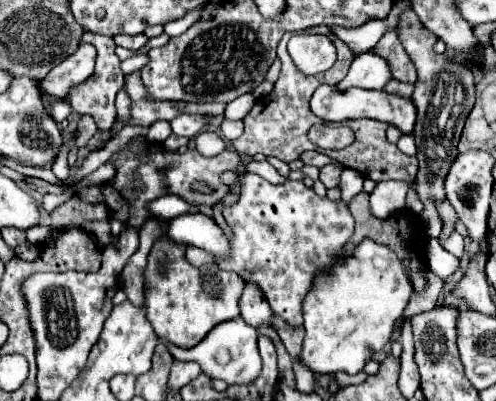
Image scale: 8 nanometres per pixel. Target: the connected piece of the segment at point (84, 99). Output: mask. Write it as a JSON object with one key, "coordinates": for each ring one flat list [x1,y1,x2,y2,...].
{"coordinates":[[90,32,82,34,80,44,82,42,90,42,98,50,96,70,94,70,94,74,86,82,80,82,78,86,74,86,74,90,70,90,70,94,64,100,68,100,72,110,78,112,78,114,92,114,100,130,110,130,112,124,114,124,114,118,116,118,116,106,114,106,116,92,124,84,124,74,120,70,120,60,118,60,118,56,114,52,116,44,114,44,114,40,110,36,98,36,98,34,90,34]]}

